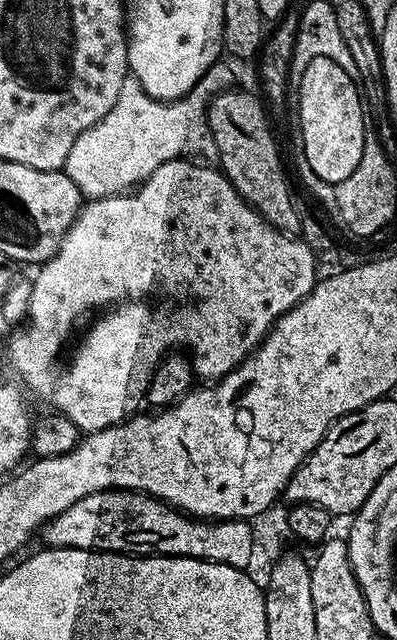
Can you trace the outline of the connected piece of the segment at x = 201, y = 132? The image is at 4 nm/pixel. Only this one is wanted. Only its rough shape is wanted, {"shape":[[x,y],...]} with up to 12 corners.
{"shape":[[209,66],[180,100],[134,78],[73,142],[62,171],[87,200],[157,166],[218,161],[207,107],[236,87]]}

